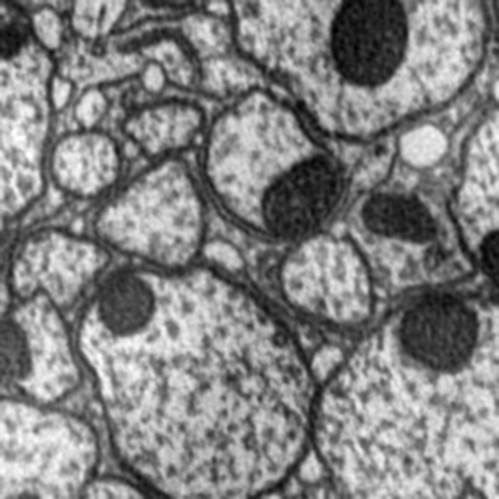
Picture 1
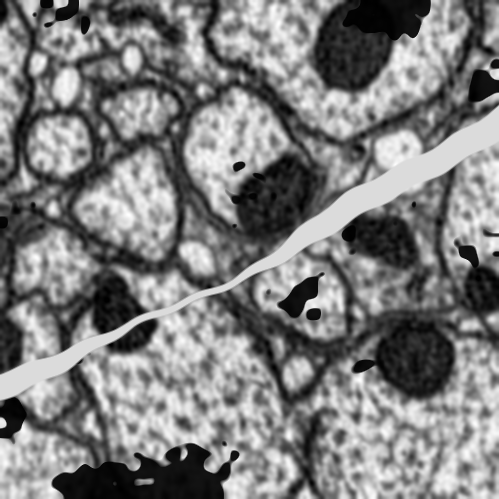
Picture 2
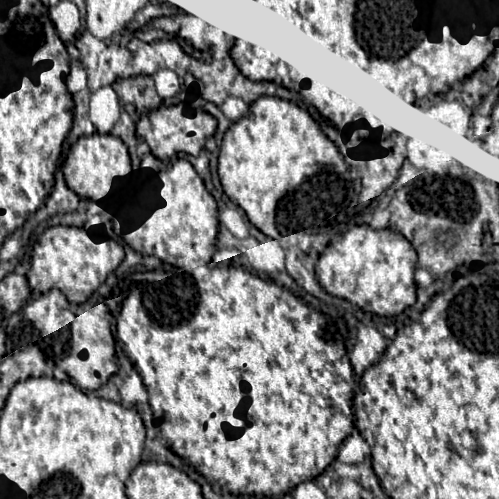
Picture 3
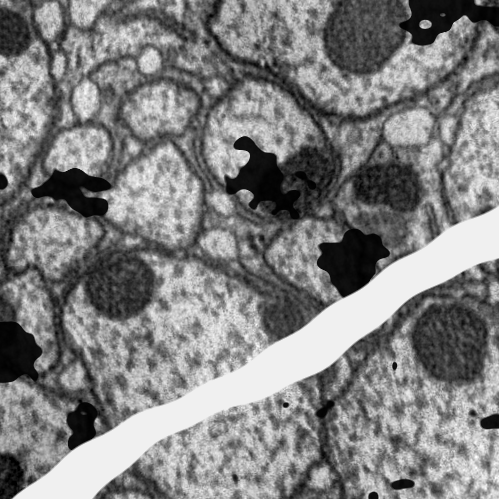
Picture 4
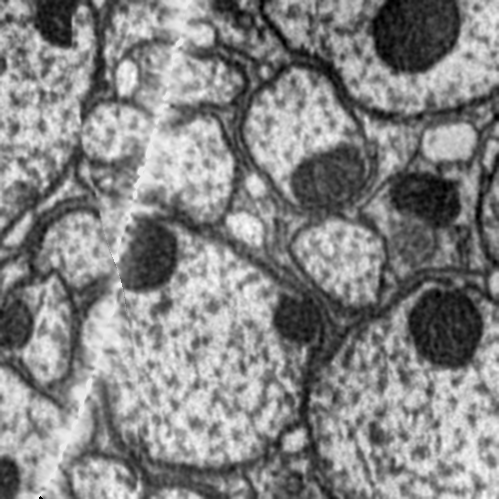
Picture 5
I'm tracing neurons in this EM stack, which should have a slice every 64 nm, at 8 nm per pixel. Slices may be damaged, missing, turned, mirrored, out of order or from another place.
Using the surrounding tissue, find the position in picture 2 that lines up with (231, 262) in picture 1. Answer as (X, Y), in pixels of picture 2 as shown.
(204, 264)

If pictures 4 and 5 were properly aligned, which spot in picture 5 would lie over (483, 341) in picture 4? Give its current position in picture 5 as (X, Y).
(478, 334)

